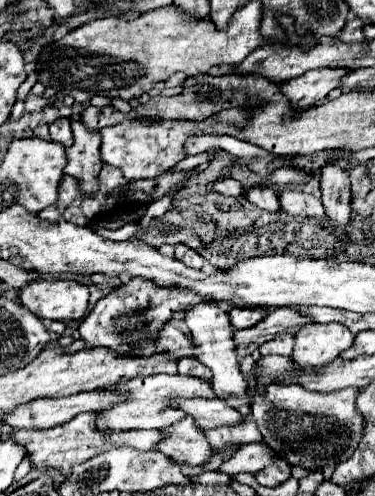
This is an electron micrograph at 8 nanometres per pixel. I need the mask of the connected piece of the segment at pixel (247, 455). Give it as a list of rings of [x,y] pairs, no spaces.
[[[264,442],[244,444],[236,450],[236,454],[232,458],[222,462],[218,472],[226,472],[228,476],[236,476],[238,472],[256,474],[258,470],[266,468],[272,462],[272,456],[274,456],[274,452]]]

